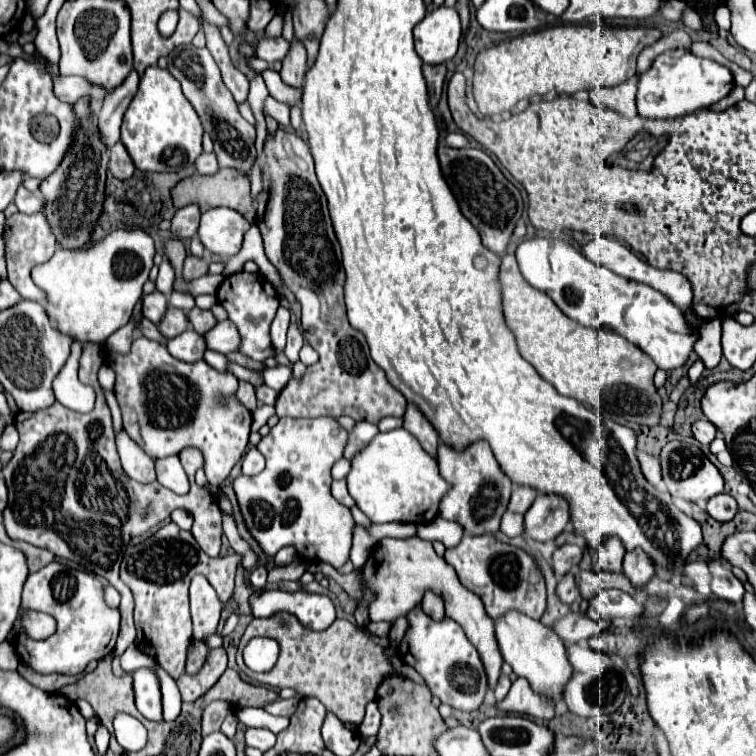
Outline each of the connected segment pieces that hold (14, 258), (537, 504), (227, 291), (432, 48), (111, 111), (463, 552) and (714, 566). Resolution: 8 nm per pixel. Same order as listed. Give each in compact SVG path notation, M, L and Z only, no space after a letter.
M16 212L14 216L10 216L6 220L6 228L4 228L4 240L6 240L6 262L8 262L8 280L12 282L12 286L20 292L22 298L26 300L34 300L44 304L44 290L40 290L32 278L32 266L38 266L42 262L46 262L48 258L52 258L54 250L56 250L56 236L52 234L52 228L48 226L48 220L44 218L42 212L38 214L22 214Z
M538 494L532 508L524 514L524 528L526 534L538 542L548 542L554 540L558 534L562 534L562 530L570 524L570 506L564 498L560 498L558 494Z
M236 272L224 278L224 282L218 288L218 304L222 304L230 316L230 320L238 326L240 336L242 336L242 346L240 352L250 356L252 360L260 360L264 362L266 358L274 356L272 354L272 340L270 340L270 324L272 318L280 306L278 300L278 292L274 290L274 286L260 274L248 274L248 272Z
M440 6L414 28L414 46L424 64L444 64L454 58L460 34L462 30L456 10Z
M132 70L128 78L118 88L114 88L112 94L108 94L108 98L104 98L104 104L96 114L100 140L104 142L104 146L108 146L108 150L120 140L122 116L128 104L132 102L136 90L138 90L138 74L136 70Z
M492 534L464 536L454 548L444 554L446 562L456 570L460 582L482 598L490 618L502 616L506 610L518 610L534 620L540 620L548 608L546 582L536 560L522 548L498 542Z
M706 558L706 564L712 572L712 592L716 594L716 598L740 604L744 596L742 582L722 564L720 558Z

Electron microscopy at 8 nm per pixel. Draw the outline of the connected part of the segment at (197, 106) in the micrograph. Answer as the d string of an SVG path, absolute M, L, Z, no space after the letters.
M192 44L178 46L168 54L168 72L182 84L182 92L200 116L204 132L210 134L220 166L250 172L256 160L256 130L248 120L242 118L236 100L220 78L220 68L216 66L212 54L206 48L194 48Z

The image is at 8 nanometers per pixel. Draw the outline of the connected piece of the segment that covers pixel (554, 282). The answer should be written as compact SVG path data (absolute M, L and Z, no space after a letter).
M532 238L524 240L516 258L522 276L538 290L546 292L556 306L572 320L590 328L610 328L644 350L658 368L670 372L680 368L698 338L684 320L684 314L660 292L650 286L632 282L614 274L606 266L588 260L578 248L560 238Z

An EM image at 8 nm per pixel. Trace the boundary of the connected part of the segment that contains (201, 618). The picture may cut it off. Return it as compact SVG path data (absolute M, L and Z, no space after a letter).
M194 576L189 587L190 612L194 624L194 638L204 640L208 634L216 632L222 602L216 596L216 590L204 576Z

